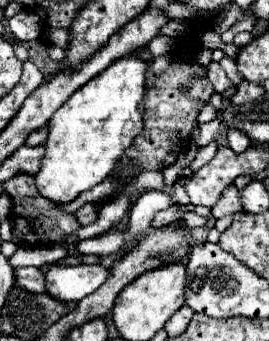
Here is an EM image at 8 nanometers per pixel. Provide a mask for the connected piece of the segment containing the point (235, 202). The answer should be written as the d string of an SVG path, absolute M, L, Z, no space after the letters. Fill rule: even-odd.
M230 186L228 190L224 190L224 196L222 200L218 200L218 204L212 208L212 216L218 220L226 214L236 214L236 212L242 212L242 202L240 202L240 192L236 186Z

